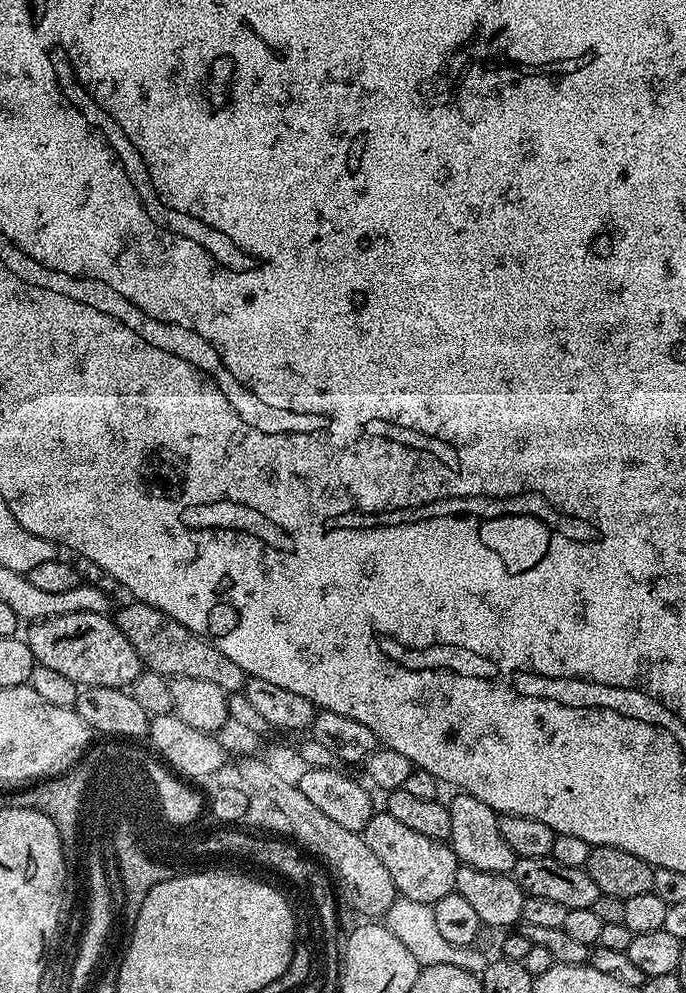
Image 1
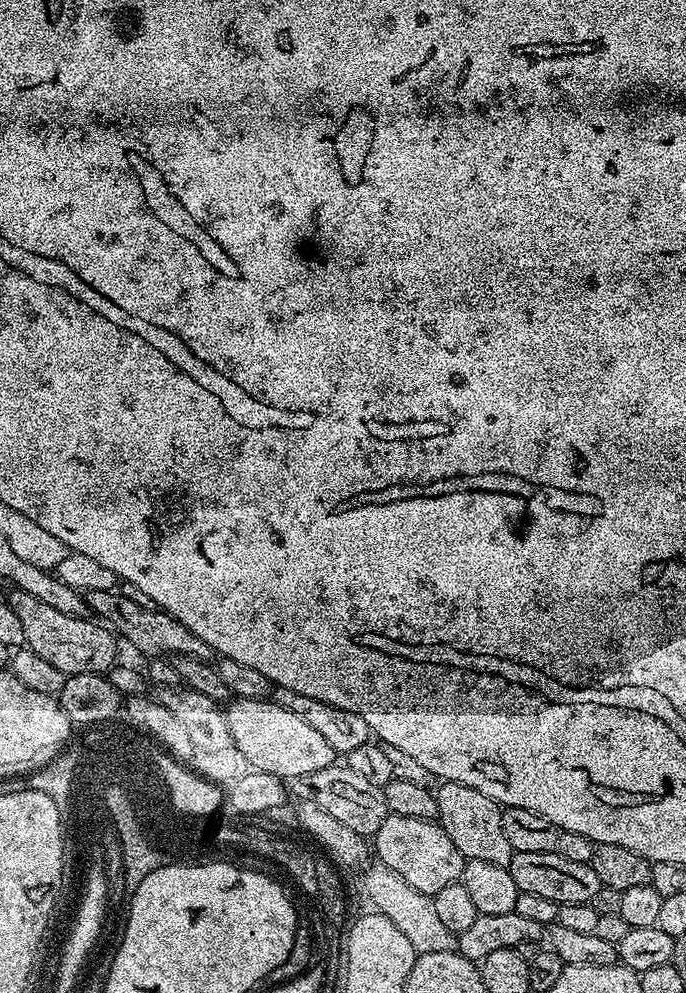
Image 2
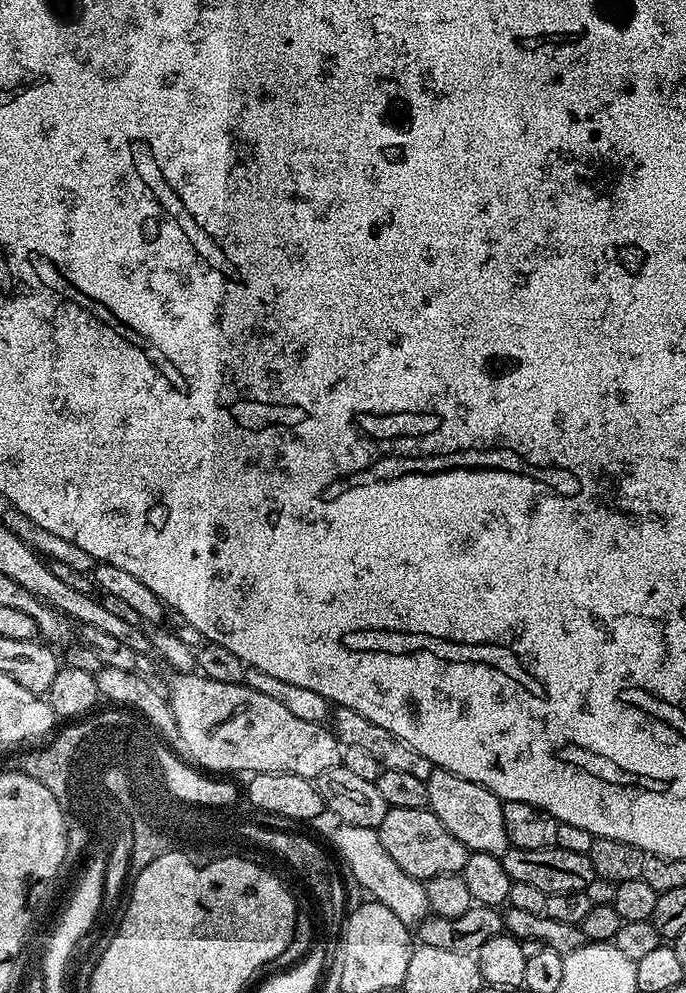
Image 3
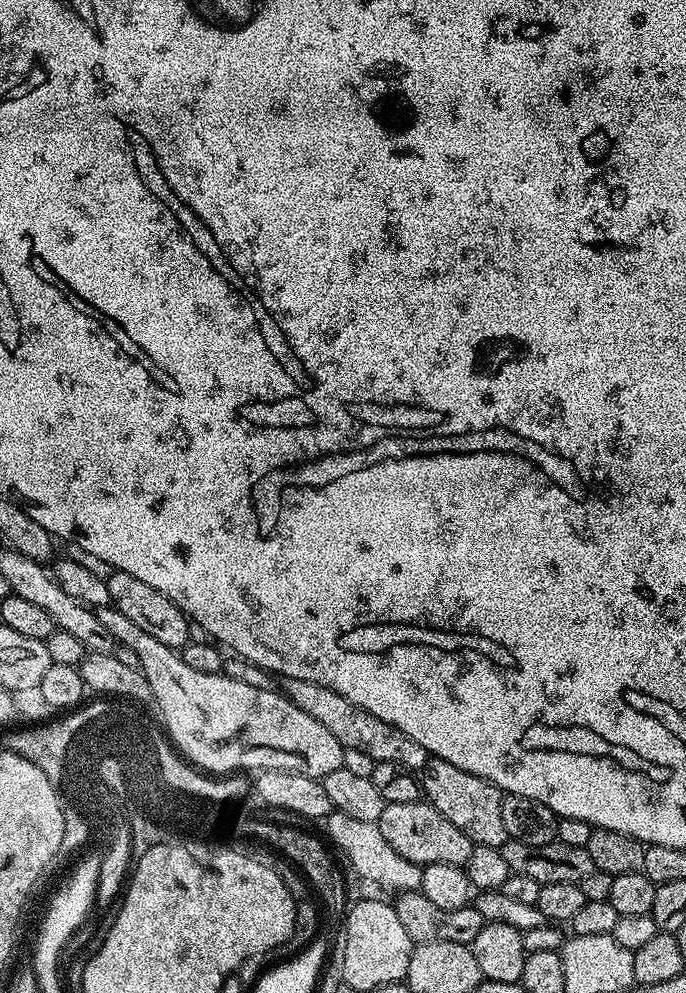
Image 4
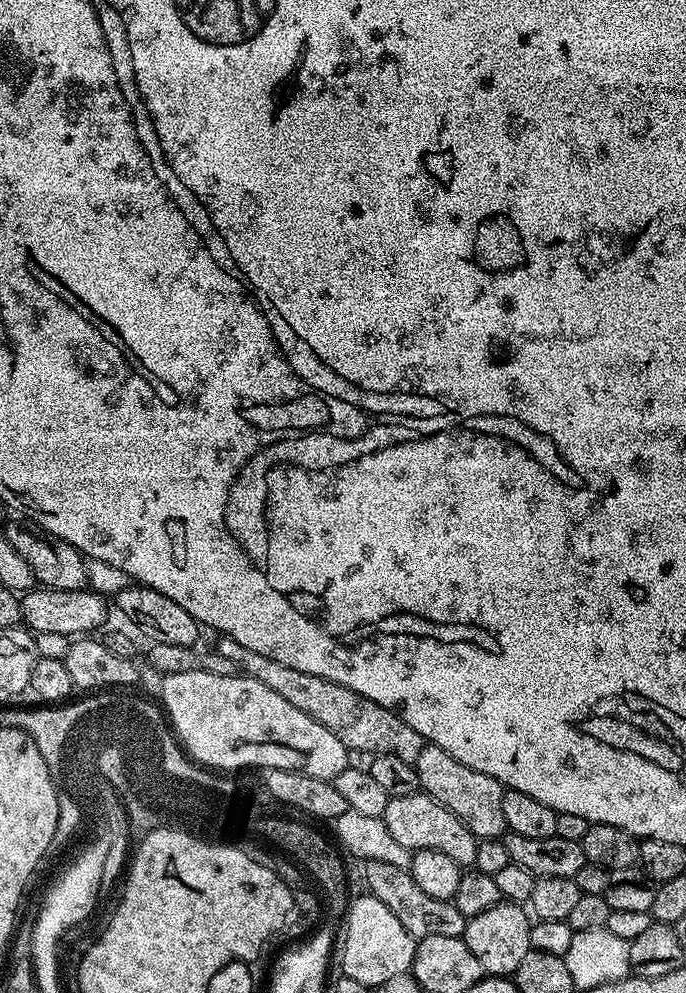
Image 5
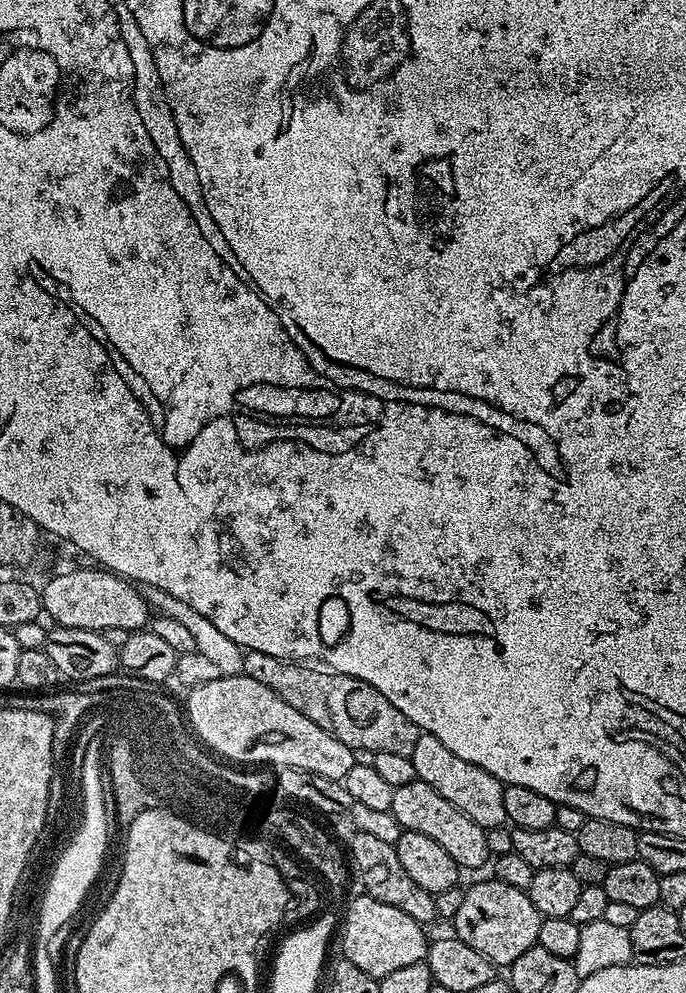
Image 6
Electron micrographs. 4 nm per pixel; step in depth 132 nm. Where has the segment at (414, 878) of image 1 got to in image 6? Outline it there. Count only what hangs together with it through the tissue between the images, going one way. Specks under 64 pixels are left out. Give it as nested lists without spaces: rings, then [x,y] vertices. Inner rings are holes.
[[[415,780],[406,786],[394,788],[394,802],[390,802],[390,812],[403,831],[426,834],[426,838],[438,842],[438,846],[442,846],[442,850],[454,858],[460,869],[480,868],[484,863],[489,863],[486,829],[478,826],[474,818],[466,818],[458,806],[446,802],[446,798],[442,798],[438,790],[426,786],[426,782]]]

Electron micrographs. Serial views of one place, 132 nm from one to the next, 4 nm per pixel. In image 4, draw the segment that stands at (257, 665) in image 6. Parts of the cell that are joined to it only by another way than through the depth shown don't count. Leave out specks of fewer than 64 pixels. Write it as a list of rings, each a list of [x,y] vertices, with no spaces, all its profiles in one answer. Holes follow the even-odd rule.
[[[286,676],[279,681],[278,688],[291,704],[298,706],[298,710],[302,710],[302,714],[310,714],[314,722],[322,722],[322,726],[326,726],[326,730],[330,730],[330,734],[338,738],[338,742],[344,749],[362,750],[362,754],[370,754],[372,760],[394,762],[409,770],[423,768],[424,763],[430,759],[428,751],[418,746],[418,742],[414,742],[410,734],[402,734],[402,730],[390,726],[390,722],[382,722],[382,718],[374,718],[374,714],[362,710],[362,706],[342,698],[342,694],[318,682],[306,682],[306,678]]]

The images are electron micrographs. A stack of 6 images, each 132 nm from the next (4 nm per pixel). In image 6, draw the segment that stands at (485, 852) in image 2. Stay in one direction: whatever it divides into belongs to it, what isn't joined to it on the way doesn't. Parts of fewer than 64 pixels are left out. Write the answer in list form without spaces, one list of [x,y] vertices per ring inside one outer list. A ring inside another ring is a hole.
[[[421,734],[418,738],[411,758],[414,762],[416,779],[426,782],[426,786],[438,790],[438,794],[442,794],[442,798],[446,798],[446,802],[458,806],[458,810],[462,810],[462,814],[466,814],[466,818],[474,818],[474,822],[478,822],[478,826],[482,826],[486,830],[502,828],[508,824],[506,806],[502,799],[505,785],[503,780],[494,778],[494,774],[482,770],[482,766],[478,766],[474,762],[466,762],[466,758],[458,758],[458,754],[454,754],[454,750],[442,746],[442,742],[438,742],[438,738],[427,734]]]

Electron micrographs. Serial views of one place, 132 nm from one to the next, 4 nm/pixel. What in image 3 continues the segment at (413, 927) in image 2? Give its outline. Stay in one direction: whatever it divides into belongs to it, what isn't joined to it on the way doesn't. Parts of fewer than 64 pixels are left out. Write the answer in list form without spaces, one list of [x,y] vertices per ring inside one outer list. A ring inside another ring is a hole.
[[[339,823],[338,825],[335,825],[336,828],[332,832],[332,844],[334,847],[336,847],[335,855],[339,857],[341,856],[342,859],[344,859],[343,867],[346,869],[348,867],[348,872],[350,875],[353,876],[354,879],[357,880],[358,883],[361,884],[362,887],[365,888],[366,891],[369,892],[371,899],[375,901],[375,903],[381,904],[382,906],[386,906],[386,910],[391,910],[391,912],[394,913],[394,918],[398,918],[398,922],[402,922],[403,924],[409,925],[409,926],[416,926],[419,925],[420,921],[424,919],[425,916],[429,915],[428,910],[428,903],[426,902],[426,890],[424,889],[424,884],[421,883],[421,881],[416,880],[414,877],[412,877],[410,874],[406,874],[406,870],[402,870],[402,866],[398,866],[398,862],[394,862],[394,858],[390,858],[390,854],[386,854],[386,846],[382,846],[382,838],[380,837],[379,831],[374,828],[370,827],[364,827],[364,826],[354,826],[353,824],[345,824],[345,823]]]

